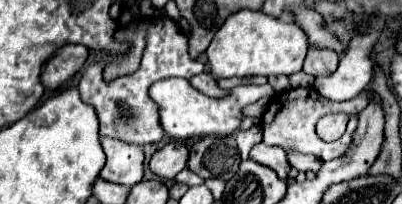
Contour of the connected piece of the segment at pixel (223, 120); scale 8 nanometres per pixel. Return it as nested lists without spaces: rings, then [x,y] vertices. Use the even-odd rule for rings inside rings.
[[[169,77],[153,83],[149,89],[149,97],[159,105],[159,117],[165,133],[177,139],[191,139],[205,135],[233,135],[239,129],[239,123],[243,119],[241,109],[245,105],[259,101],[265,95],[275,95],[275,89],[269,83],[261,87],[254,84],[239,85],[232,90],[233,93],[225,99],[211,99],[201,91],[193,89],[187,79]]]

